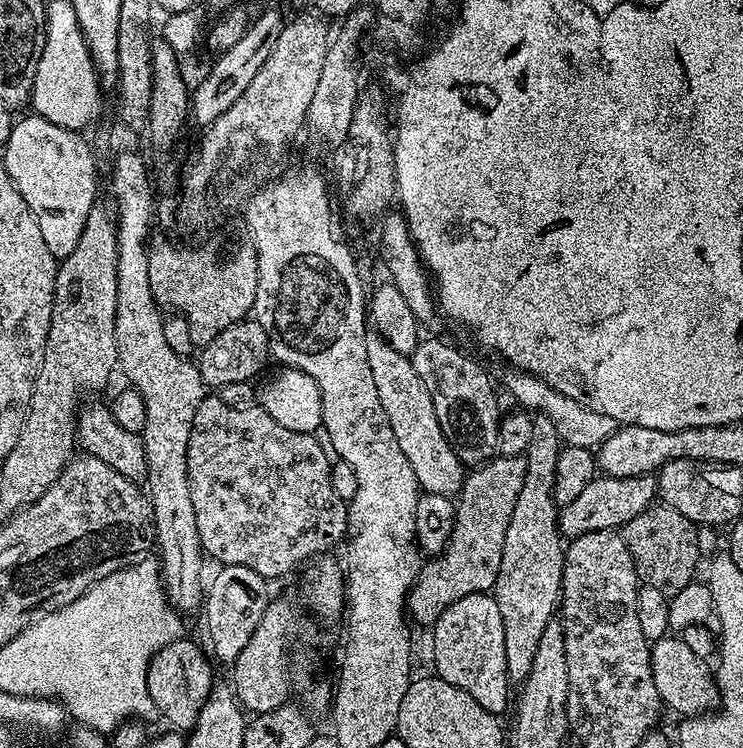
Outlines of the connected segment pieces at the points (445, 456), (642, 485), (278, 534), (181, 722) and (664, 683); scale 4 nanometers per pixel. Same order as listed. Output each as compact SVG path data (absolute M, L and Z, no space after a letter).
M375 330L366 334L366 358L370 361L370 374L374 374L374 386L378 386L382 410L386 410L394 438L398 438L398 446L402 446L402 454L406 454L421 489L430 494L455 497L464 485L466 465L450 446L446 434L442 434L438 414L434 414L434 402L430 402L430 393L422 386L422 378L418 378L411 359L398 354Z
M597 475L569 504L559 509L560 533L564 538L575 538L584 532L610 532L623 529L625 524L637 520L648 511L657 499L656 476L635 476L634 478L614 478Z
M205 395L203 402L198 406L196 415L196 427L190 434L190 446L188 447L188 477L190 478L190 494L196 504L196 525L200 531L200 546L209 557L217 560L217 565L233 564L234 566L250 566L258 574L265 578L272 576L284 576L292 572L296 564L303 565L311 561L317 554L327 553L336 543L343 541L348 535L348 504L338 493L334 491L334 482L330 482L333 461L328 460L330 452L323 443L316 441L313 433L298 433L286 430L266 412L261 406L249 406L247 408L235 408L228 406L220 400L219 395Z
M181 638L162 646L162 650L158 650L150 662L148 667L150 698L154 702L158 716L168 723L165 725L173 729L191 730L198 722L198 714L202 714L202 706L206 706L208 695L213 690L213 661L205 649L204 652L194 641Z
M667 636L651 645L651 673L654 674L661 703L678 713L678 716L698 718L719 707L720 689L711 663L691 653L683 637Z

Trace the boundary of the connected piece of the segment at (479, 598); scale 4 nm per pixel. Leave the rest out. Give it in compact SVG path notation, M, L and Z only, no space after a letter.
M475 592L466 598L458 598L431 625L432 660L436 663L435 675L442 677L450 686L466 690L478 706L497 714L509 711L506 645L503 638L501 611L492 594Z

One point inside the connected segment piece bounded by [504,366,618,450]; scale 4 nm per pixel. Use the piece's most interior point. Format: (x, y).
(577, 427)

